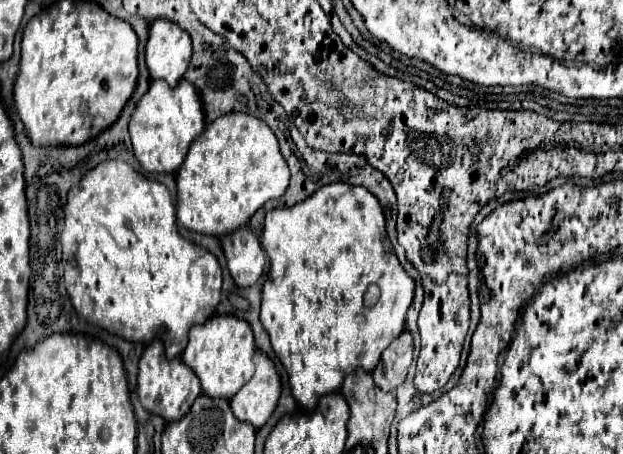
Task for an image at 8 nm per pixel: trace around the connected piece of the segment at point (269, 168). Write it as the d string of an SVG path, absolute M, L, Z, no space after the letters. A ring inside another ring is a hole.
M236 114L236 122L230 116L222 116L220 120L208 124L202 136L194 140L184 164L176 172L176 186L178 186L176 224L198 234L224 236L226 232L232 232L234 228L248 224L250 216L262 204L266 204L272 198L280 198L286 192L288 182L290 182L288 166L280 154L278 138L268 128L268 124L250 114Z

